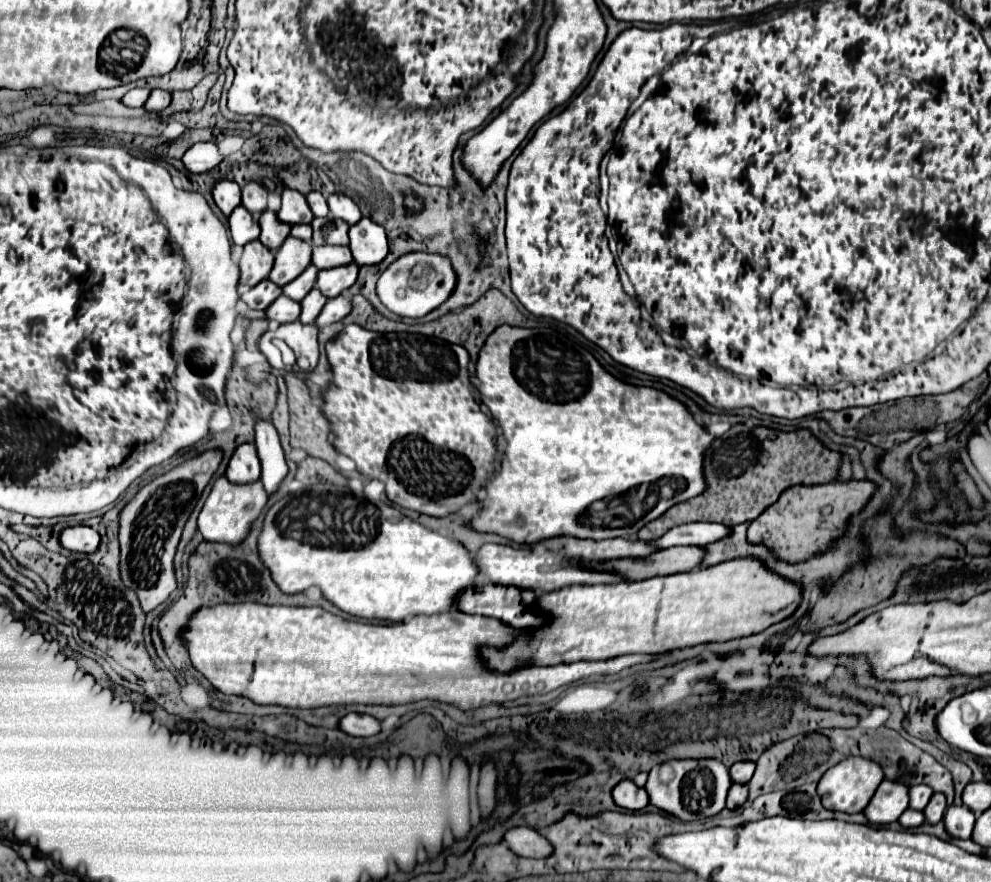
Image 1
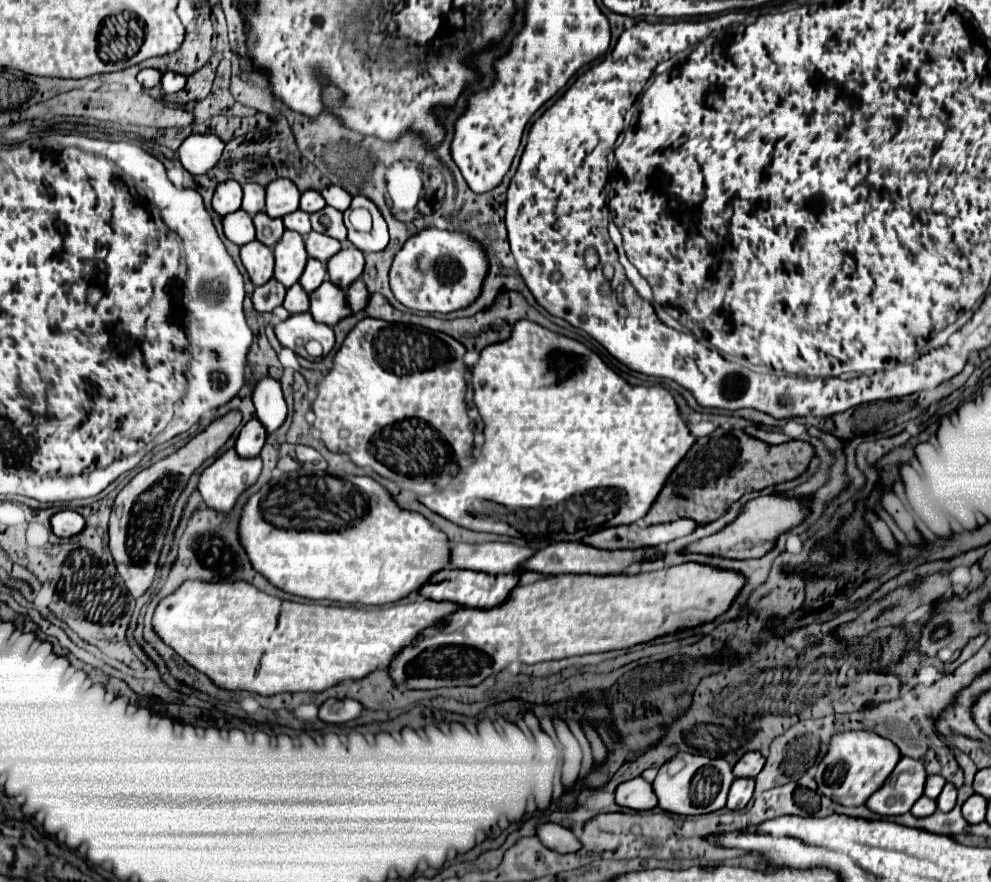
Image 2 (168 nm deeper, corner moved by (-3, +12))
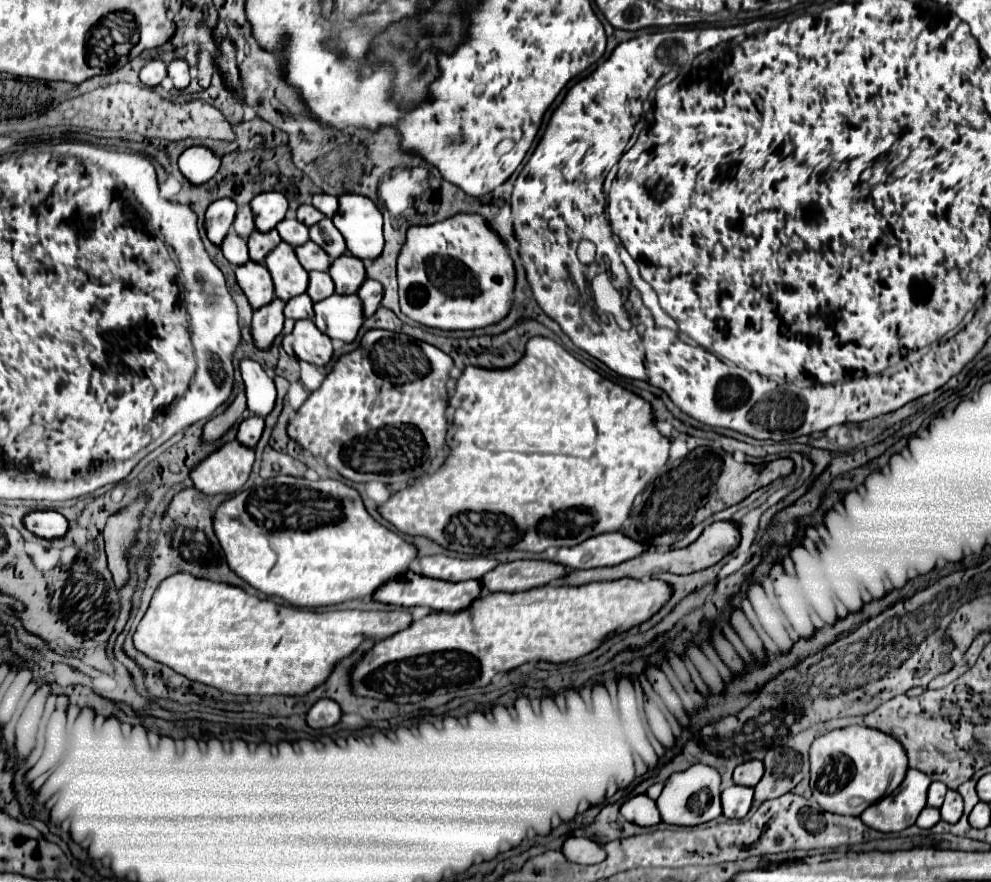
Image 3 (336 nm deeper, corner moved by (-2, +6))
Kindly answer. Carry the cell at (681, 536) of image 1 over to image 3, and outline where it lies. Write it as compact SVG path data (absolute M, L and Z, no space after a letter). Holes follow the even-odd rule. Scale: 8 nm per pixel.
M609 532L589 538L573 548L561 548L555 556L555 562L561 562L573 570L615 566L643 554L649 548L651 544L639 544L623 532Z

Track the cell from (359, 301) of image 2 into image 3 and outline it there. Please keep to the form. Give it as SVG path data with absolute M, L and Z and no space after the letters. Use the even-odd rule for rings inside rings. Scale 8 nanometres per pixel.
M365 280L363 286L359 288L357 296L363 300L363 316L369 318L375 314L375 310L379 308L381 304L381 298L383 298L383 286L375 280Z

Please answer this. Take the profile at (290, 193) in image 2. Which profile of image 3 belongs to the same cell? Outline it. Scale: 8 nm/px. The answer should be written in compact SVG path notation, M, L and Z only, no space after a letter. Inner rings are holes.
M263 192L251 200L255 214L255 226L261 232L273 230L287 214L289 202L281 192Z

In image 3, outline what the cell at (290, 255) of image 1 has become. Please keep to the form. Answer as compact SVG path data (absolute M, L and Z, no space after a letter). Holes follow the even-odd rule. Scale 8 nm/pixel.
M281 242L275 250L265 258L265 266L269 268L275 284L275 296L281 300L291 300L307 290L307 270L299 264L293 246Z

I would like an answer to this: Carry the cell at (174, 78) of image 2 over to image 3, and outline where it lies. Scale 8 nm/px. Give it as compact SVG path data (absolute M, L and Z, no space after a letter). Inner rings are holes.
M173 60L169 64L169 78L173 80L173 86L177 90L183 90L189 86L189 66L185 60Z

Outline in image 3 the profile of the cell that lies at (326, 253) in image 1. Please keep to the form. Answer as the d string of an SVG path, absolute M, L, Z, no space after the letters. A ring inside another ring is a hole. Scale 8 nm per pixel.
M305 242L303 246L295 248L295 254L301 262L301 266L305 270L329 270L331 258L327 256L327 252L323 252L323 248L319 248L315 242Z

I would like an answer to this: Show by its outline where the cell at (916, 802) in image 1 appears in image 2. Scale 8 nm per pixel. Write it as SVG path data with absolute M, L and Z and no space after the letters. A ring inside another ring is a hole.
M930 776L928 780L926 780L926 788L924 788L924 796L928 796L928 798L938 798L938 794L942 792L942 788L944 788L944 784L946 784L946 780L942 778L942 776Z

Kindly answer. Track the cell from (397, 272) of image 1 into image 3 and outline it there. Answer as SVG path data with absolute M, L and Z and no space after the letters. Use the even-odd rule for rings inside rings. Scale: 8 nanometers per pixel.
M457 214L451 220L431 226L411 226L407 230L407 242L397 258L397 280L401 312L411 320L439 330L475 330L507 316L513 300L515 270L507 246L487 226L483 216Z

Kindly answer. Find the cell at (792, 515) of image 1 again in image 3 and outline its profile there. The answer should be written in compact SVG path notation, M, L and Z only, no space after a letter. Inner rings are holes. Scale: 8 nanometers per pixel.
M721 520L703 530L703 534L687 548L681 550L667 550L659 554L657 550L649 550L633 560L627 560L617 566L607 566L607 568L593 568L593 570L573 570L571 576L563 580L563 584L587 584L587 582L597 582L597 580L619 580L619 578L643 578L643 574L659 574L659 572L673 572L673 574L691 574L705 570L709 566L715 566L721 558L725 558L729 552L733 552L741 542L741 532L739 524L735 520Z

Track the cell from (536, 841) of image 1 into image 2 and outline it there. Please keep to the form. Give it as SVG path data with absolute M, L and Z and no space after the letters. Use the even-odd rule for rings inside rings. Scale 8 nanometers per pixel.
M540 824L538 826L538 838L542 840L544 846L548 846L550 850L556 850L560 854L568 854L568 852L578 852L582 848L582 842L564 826L560 824Z

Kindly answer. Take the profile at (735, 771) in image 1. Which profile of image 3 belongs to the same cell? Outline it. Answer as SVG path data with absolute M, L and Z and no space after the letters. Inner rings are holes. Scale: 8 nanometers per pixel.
M749 760L747 764L739 764L733 772L735 784L741 786L755 786L763 776L763 762L761 760Z

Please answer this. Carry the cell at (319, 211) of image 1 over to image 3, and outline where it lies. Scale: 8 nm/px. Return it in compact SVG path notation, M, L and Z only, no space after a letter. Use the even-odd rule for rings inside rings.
M301 204L299 210L297 210L297 218L299 218L305 226L313 226L313 224L317 224L319 220L323 220L325 216L323 216L313 204Z

